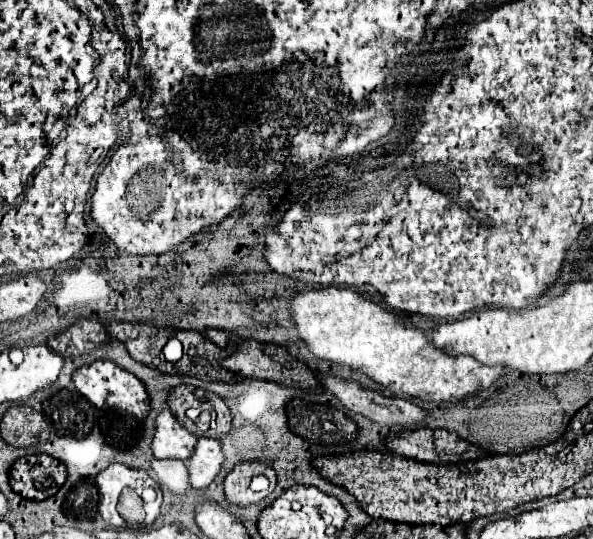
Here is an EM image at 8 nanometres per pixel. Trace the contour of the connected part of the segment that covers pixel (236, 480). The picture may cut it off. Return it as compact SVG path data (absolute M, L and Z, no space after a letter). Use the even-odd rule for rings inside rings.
M243 462L243 464L237 464L225 476L225 496L231 504L243 508L243 506L251 506L251 504L257 504L263 498L267 498L275 490L275 484L277 484L277 480L275 480L275 472L271 466L265 466L261 462ZM257 474L267 476L271 482L265 492L253 492L249 488L251 478Z

